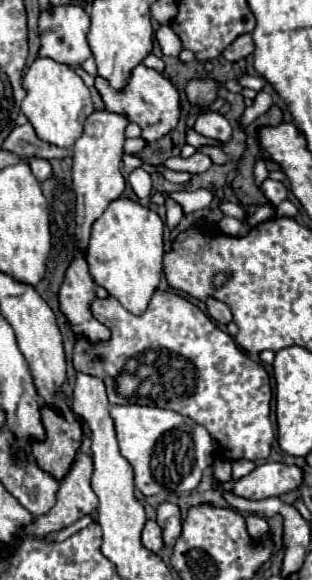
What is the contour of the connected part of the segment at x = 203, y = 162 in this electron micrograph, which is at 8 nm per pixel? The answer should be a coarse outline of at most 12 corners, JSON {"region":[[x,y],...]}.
{"region":[[195,152],[191,158],[167,158],[171,170],[199,174],[211,168],[207,154]]}

